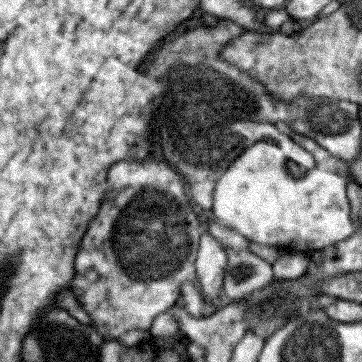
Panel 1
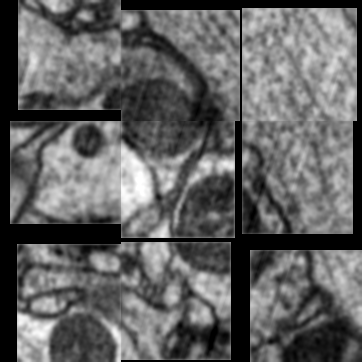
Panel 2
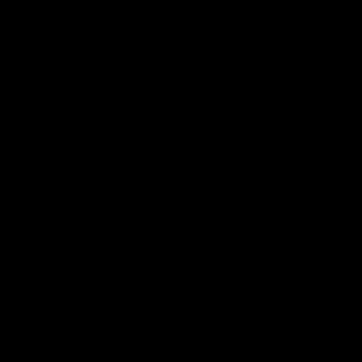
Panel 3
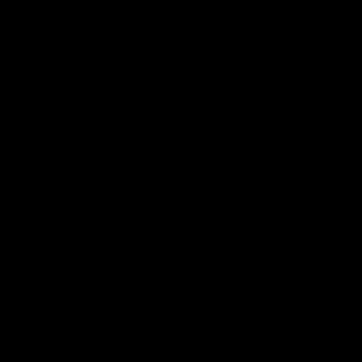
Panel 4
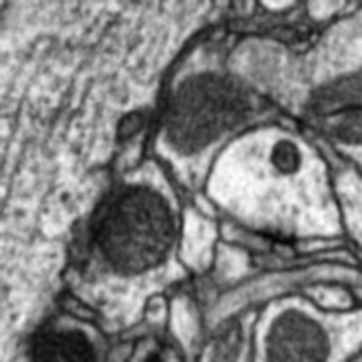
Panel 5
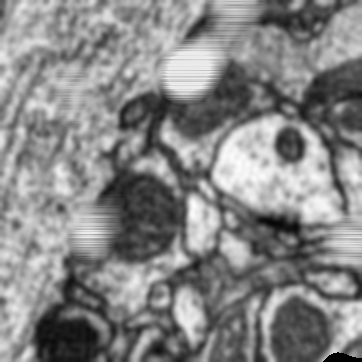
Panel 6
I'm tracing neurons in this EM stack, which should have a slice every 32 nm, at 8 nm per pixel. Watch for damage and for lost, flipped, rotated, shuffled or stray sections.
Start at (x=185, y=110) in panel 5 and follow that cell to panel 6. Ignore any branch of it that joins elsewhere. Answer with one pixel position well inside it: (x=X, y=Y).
(x=210, y=97)

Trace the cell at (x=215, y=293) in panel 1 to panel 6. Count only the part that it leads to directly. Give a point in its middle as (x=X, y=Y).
(x=203, y=219)

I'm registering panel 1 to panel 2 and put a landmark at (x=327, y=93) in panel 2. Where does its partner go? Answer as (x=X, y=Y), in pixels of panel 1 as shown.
(x=44, y=94)

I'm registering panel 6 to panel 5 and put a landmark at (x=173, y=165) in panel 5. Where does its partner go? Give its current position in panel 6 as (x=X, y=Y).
(x=177, y=153)

